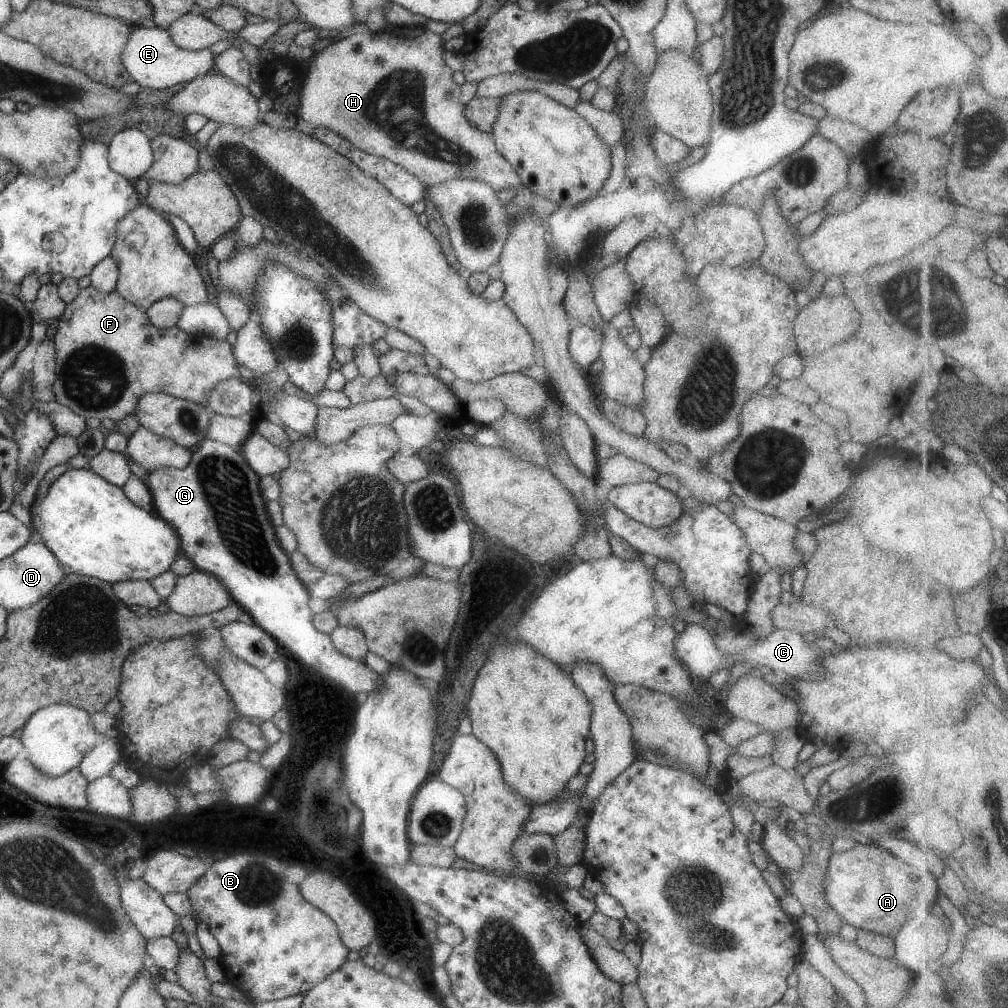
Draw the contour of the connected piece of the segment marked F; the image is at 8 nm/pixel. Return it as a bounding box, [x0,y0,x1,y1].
[52,286,240,423]

